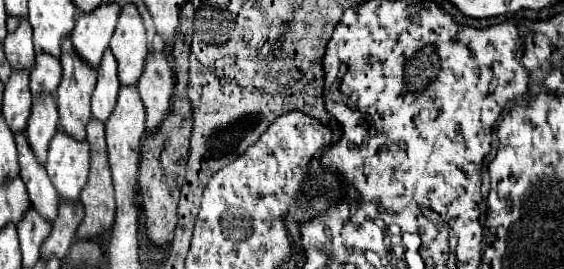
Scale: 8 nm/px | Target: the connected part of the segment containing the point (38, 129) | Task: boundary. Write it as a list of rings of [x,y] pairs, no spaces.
[[[41,96],[33,100],[33,114],[29,116],[29,126],[25,130],[25,136],[29,140],[29,146],[33,150],[33,156],[41,166],[47,162],[49,142],[57,132],[57,106],[53,96]]]

